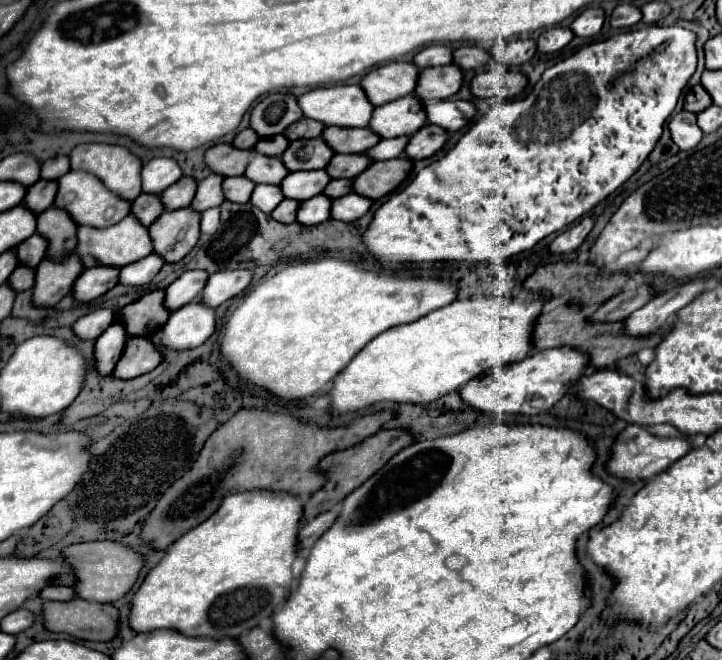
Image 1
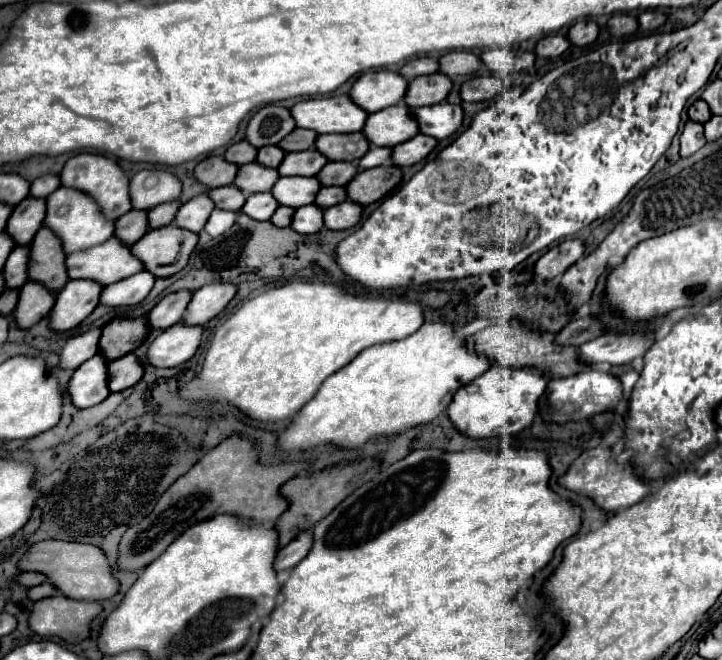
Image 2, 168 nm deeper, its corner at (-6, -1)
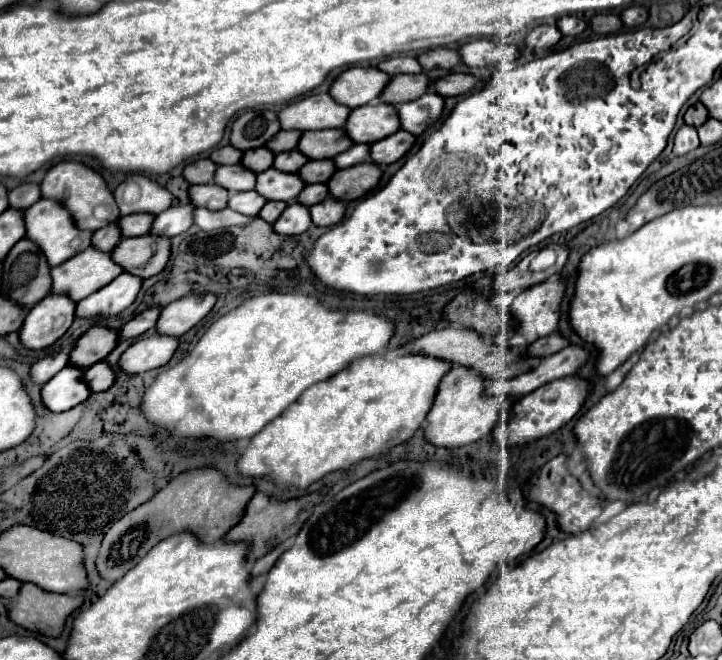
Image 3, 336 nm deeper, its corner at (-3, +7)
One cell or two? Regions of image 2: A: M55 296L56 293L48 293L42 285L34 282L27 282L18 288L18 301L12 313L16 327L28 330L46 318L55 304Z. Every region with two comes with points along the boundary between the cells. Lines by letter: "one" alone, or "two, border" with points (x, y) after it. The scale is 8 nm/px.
A: one

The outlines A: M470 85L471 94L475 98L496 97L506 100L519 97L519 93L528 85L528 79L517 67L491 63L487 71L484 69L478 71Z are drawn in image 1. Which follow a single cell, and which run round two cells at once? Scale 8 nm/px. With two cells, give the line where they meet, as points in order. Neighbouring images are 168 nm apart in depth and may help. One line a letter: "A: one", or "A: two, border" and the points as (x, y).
A: one

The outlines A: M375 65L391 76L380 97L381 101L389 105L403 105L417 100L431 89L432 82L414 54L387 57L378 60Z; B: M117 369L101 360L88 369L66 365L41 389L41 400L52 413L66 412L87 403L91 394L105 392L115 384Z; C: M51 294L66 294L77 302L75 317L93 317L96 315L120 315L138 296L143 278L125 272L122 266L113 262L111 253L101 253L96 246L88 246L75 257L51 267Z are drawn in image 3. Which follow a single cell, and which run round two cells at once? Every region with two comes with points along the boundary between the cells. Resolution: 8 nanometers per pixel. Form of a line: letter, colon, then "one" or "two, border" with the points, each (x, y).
A: two, border (423, 71), (400, 73), (391, 77)
B: two, border (85, 369), (83, 372), (84, 380), (93, 392)
C: two, border (124, 271), (100, 287), (77, 302)

